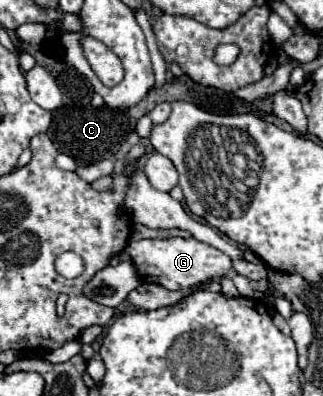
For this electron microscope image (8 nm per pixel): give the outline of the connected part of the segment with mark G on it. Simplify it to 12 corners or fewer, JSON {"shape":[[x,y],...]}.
{"shape":[[173,238],[127,244],[143,282],[175,290],[221,278],[231,258]]}

